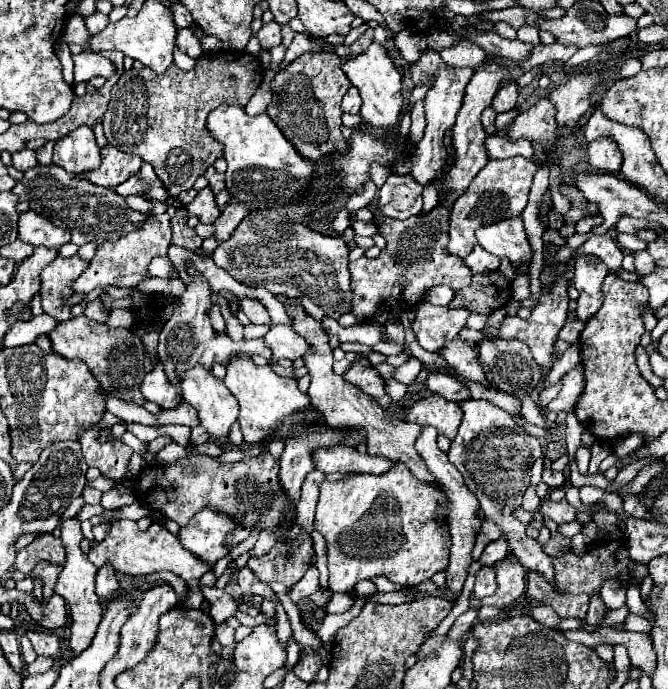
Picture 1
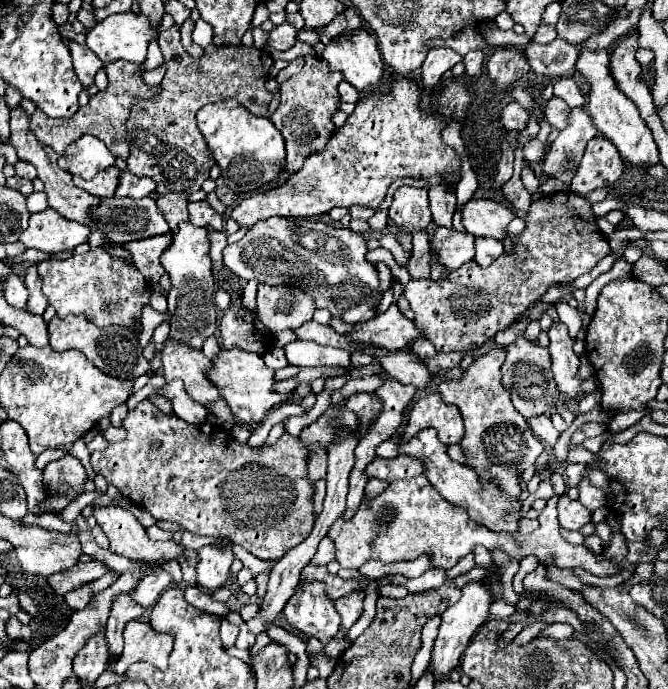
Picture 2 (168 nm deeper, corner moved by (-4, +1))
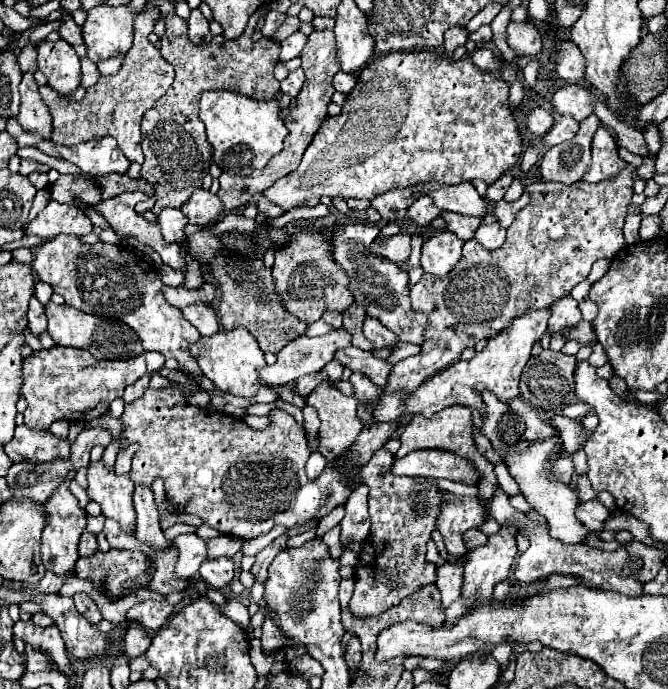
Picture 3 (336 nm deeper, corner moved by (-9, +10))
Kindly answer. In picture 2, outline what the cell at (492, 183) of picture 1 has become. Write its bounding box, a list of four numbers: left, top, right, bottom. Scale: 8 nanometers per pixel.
[431,227,475,279]

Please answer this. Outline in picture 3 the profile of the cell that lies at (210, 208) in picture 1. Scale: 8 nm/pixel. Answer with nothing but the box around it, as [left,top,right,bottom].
[182,188,226,224]

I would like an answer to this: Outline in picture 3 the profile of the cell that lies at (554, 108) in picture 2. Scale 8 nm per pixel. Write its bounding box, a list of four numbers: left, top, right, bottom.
[552,84,594,120]

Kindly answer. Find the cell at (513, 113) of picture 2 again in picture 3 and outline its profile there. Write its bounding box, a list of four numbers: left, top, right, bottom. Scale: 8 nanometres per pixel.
[526,108,554,136]

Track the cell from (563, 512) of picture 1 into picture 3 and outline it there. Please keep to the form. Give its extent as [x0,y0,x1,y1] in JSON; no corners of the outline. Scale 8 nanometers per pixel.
[576,500,610,530]

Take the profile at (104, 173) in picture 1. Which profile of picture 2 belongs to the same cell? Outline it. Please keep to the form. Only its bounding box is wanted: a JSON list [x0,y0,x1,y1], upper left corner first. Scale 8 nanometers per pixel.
[75,167,119,197]

